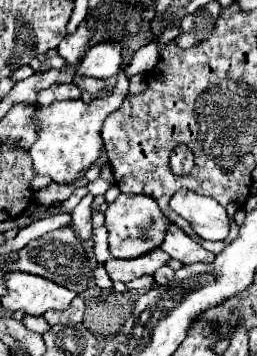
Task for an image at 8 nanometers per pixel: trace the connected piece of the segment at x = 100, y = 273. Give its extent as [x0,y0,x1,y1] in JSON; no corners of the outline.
[93,265,113,288]

